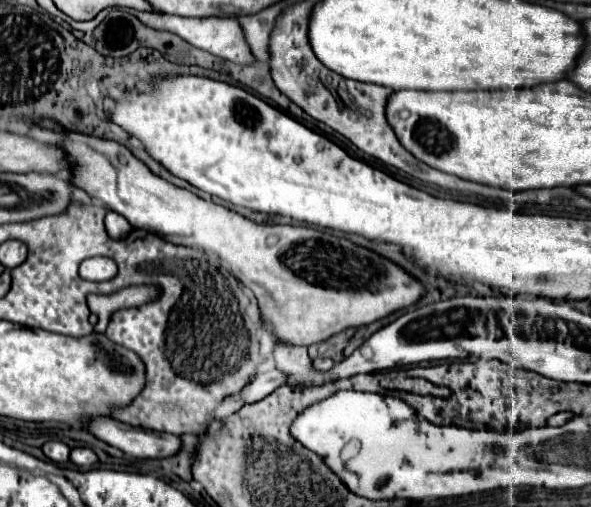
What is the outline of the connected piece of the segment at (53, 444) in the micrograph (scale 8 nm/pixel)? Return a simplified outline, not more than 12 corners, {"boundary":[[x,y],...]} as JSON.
{"boundary":[[48,441],[42,451],[54,463],[66,463],[70,455],[62,441]]}

